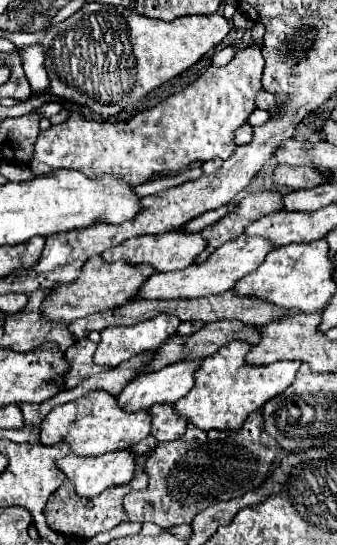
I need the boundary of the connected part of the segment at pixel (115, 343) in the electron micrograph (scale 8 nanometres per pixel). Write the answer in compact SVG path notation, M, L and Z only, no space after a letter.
M158 315L130 327L106 327L100 333L100 343L94 353L94 363L116 367L142 351L158 349L170 335L176 333L180 319L174 315Z

